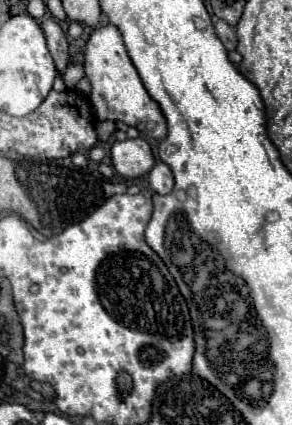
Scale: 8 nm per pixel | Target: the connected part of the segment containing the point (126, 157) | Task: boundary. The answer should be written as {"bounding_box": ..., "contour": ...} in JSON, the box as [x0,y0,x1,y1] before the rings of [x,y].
{"bounding_box":[111,138,155,178],"contour":[[[127,138],[123,142],[115,142],[111,148],[111,160],[113,168],[123,178],[139,178],[155,166],[151,146],[143,138]]]}

